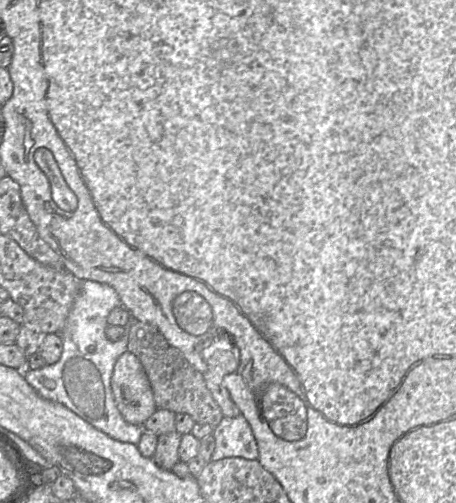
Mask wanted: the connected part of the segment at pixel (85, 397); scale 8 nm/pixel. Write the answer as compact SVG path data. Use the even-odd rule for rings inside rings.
M92 280L79 281L80 290L59 332L63 341L60 359L40 369L25 368L22 376L42 398L62 404L115 440L137 445L144 429L123 419L111 389L114 365L117 359L128 351L127 327L125 335L116 341L110 341L105 334L108 326L107 317L112 309L121 305L120 298L107 284Z

